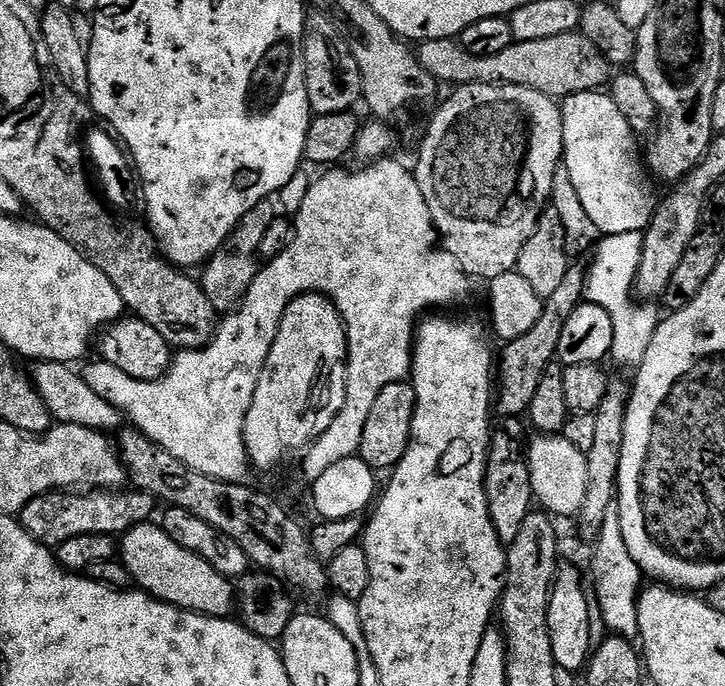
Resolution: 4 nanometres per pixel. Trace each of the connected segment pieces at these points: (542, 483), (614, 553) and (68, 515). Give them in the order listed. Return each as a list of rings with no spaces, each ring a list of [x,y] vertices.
[[[540,434],[535,438],[537,440],[526,448],[526,463],[530,470],[535,503],[551,515],[575,517],[586,498],[587,455],[575,446],[570,446],[570,442],[566,442],[560,434]]]
[[[613,500],[604,518],[601,531],[596,538],[590,557],[592,587],[602,610],[602,618],[609,633],[635,641],[639,637],[637,602],[642,590],[644,576],[637,563],[630,557],[622,535],[621,514]]]
[[[53,490],[34,498],[18,514],[20,525],[40,544],[55,546],[78,534],[106,534],[113,538],[134,526],[147,524],[158,507],[155,496],[139,490]]]

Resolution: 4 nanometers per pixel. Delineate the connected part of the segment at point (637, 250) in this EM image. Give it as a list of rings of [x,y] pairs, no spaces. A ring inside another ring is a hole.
[[[631,232],[630,234],[614,234],[613,236],[604,236],[601,244],[596,248],[596,261],[592,265],[587,265],[588,287],[586,289],[587,303],[602,306],[606,314],[610,314],[610,322],[614,322],[614,342],[610,353],[611,359],[617,360],[624,368],[635,369],[646,358],[646,350],[650,350],[650,342],[656,333],[656,327],[659,326],[662,319],[662,312],[656,306],[640,306],[644,308],[635,308],[632,305],[634,301],[634,289],[636,287],[636,275],[638,266],[642,262],[642,246],[644,245],[643,232]]]

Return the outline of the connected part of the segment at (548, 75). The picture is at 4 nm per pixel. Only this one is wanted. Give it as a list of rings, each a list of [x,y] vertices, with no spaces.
[[[577,30],[570,34],[557,34],[555,38],[541,38],[534,42],[513,42],[498,54],[490,58],[477,58],[470,54],[455,39],[426,40],[419,45],[418,57],[422,70],[433,76],[437,82],[444,80],[451,86],[461,84],[513,84],[526,90],[538,90],[553,98],[563,98],[594,92],[603,89],[609,83],[610,65],[608,60]]]

